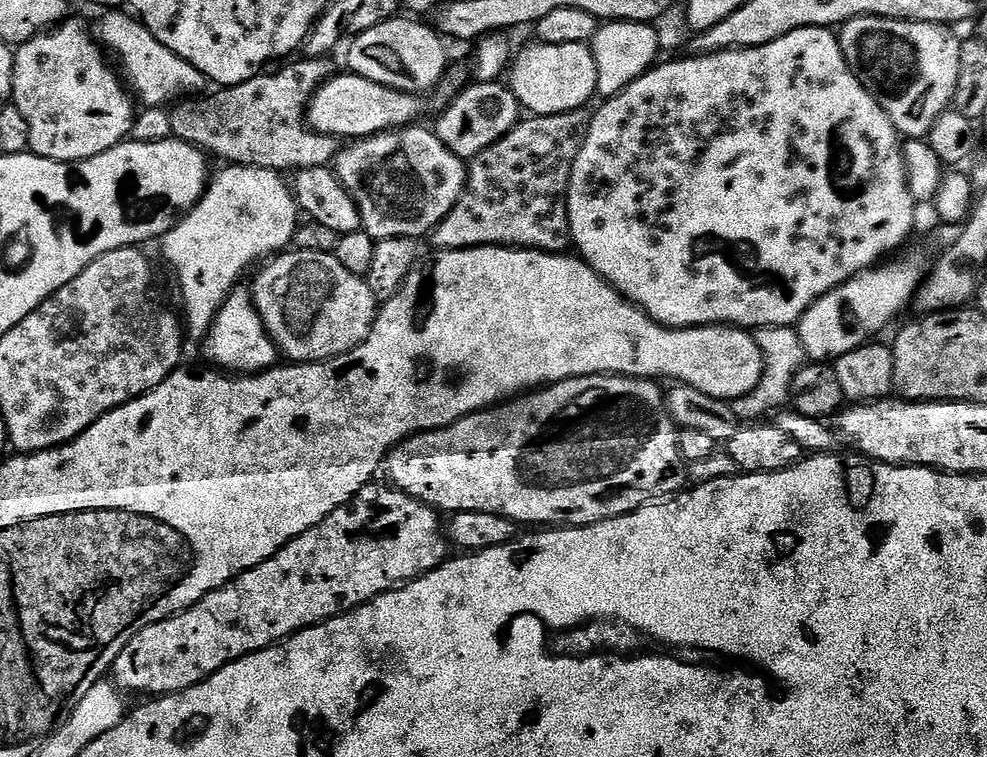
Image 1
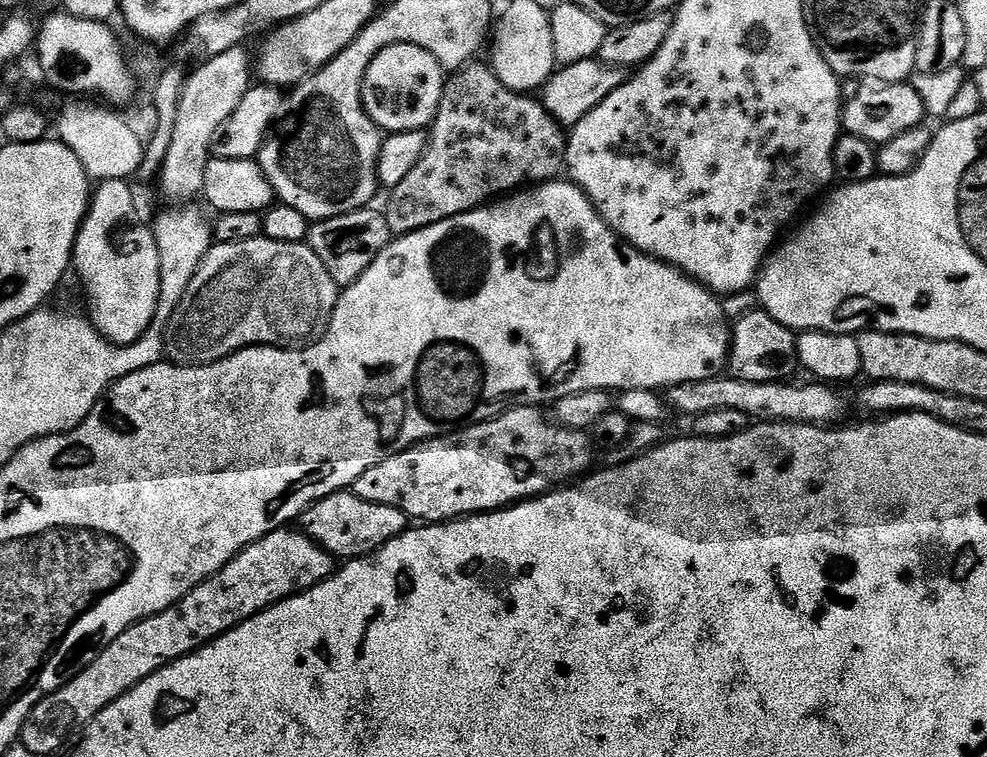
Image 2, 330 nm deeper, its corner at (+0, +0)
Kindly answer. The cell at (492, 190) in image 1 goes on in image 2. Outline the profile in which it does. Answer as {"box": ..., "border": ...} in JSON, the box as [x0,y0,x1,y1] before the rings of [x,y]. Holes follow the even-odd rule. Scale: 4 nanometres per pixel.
{"box":[386,62,568,237],"border":[[[473,62],[471,64],[465,64],[459,70],[453,71],[456,72],[453,76],[451,73],[445,79],[444,96],[440,99],[435,121],[430,128],[428,146],[424,149],[424,154],[418,162],[418,166],[414,166],[414,170],[410,170],[410,174],[406,174],[406,178],[402,178],[402,182],[398,182],[398,186],[391,189],[389,195],[392,197],[388,200],[386,215],[393,237],[405,236],[411,232],[422,230],[426,226],[434,226],[434,222],[442,222],[446,218],[454,218],[458,214],[472,212],[475,208],[483,208],[485,204],[495,201],[497,198],[503,198],[517,190],[523,189],[525,186],[535,186],[557,179],[565,171],[566,157],[568,154],[568,136],[566,135],[565,129],[561,128],[560,123],[546,111],[543,103],[539,99],[533,98],[528,94],[510,91],[506,86],[502,86],[502,82],[487,63],[480,63]]]}

